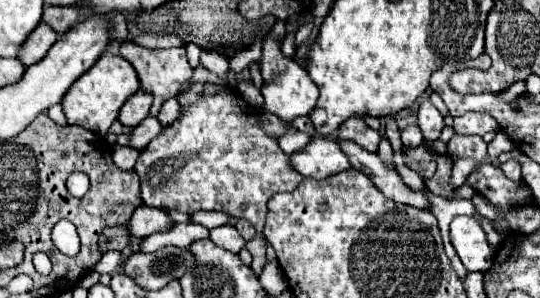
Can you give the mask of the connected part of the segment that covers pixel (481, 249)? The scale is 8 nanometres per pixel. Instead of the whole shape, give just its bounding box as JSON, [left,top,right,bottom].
[450,216,494,272]

